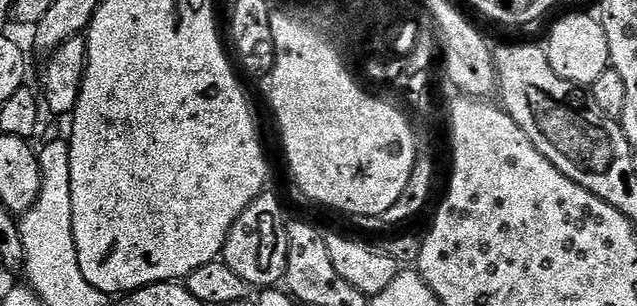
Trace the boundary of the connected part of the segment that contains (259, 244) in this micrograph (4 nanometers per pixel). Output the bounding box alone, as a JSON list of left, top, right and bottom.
[222,192,287,288]

